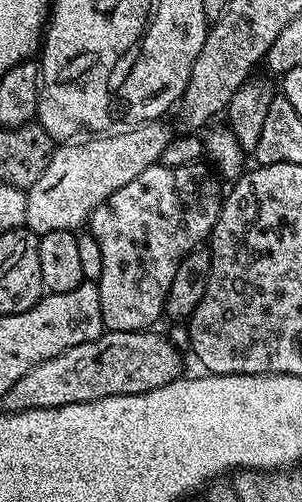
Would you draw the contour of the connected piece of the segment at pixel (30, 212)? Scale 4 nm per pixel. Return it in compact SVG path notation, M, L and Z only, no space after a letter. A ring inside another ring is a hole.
M150 121L112 133L89 133L58 146L41 176L25 191L24 226L38 237L52 231L73 231L80 223L82 226L93 210L127 181L162 162L171 138L163 124Z

